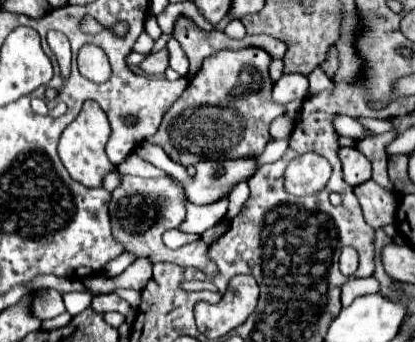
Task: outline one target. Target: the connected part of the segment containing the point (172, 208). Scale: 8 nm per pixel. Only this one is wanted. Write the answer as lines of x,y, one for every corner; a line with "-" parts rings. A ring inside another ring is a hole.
113,169
113,173
121,177
121,183
111,193
111,205
109,205
111,229
113,229
115,241
121,243
127,253
133,253
137,259
147,257
151,265
158,262
171,262
177,265
197,267
207,275
217,273
217,267
213,267
213,263
207,257
207,245
203,239
187,243
177,251
171,251
161,241
161,235
167,229
179,227
185,221
185,205
183,205
185,193
179,183
171,179
143,179
143,177
123,175
119,173
119,169

